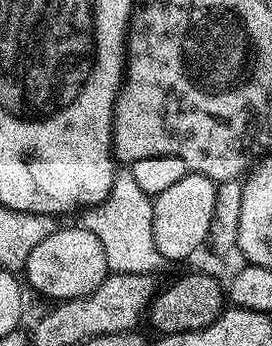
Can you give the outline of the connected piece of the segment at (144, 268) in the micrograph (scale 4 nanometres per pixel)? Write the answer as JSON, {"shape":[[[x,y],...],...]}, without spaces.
{"shape":[[[131,170],[117,172],[111,194],[106,201],[85,212],[83,228],[93,231],[102,243],[106,254],[109,272],[122,274],[153,274],[160,267],[166,267],[167,261],[157,251],[153,235],[153,198],[148,197],[142,187],[134,180]]]}

